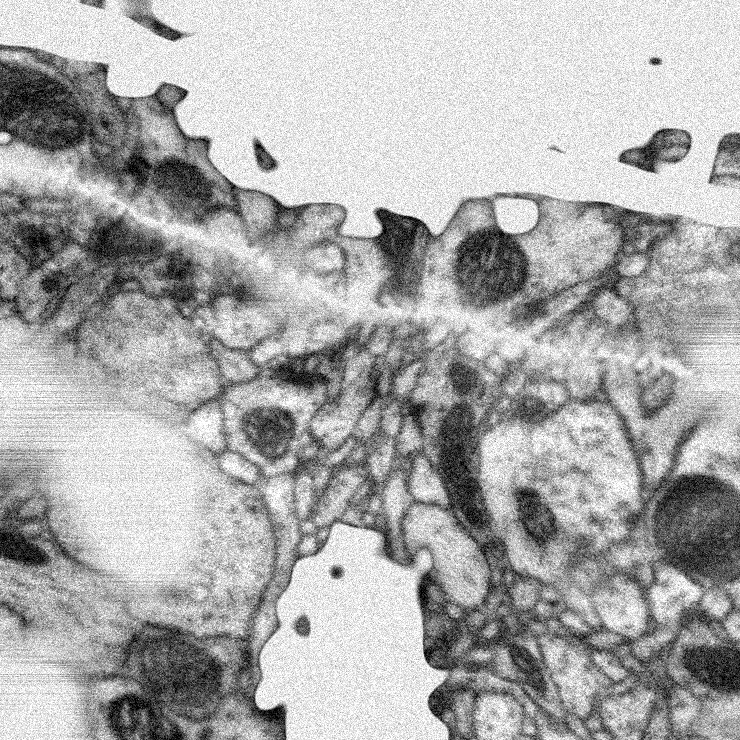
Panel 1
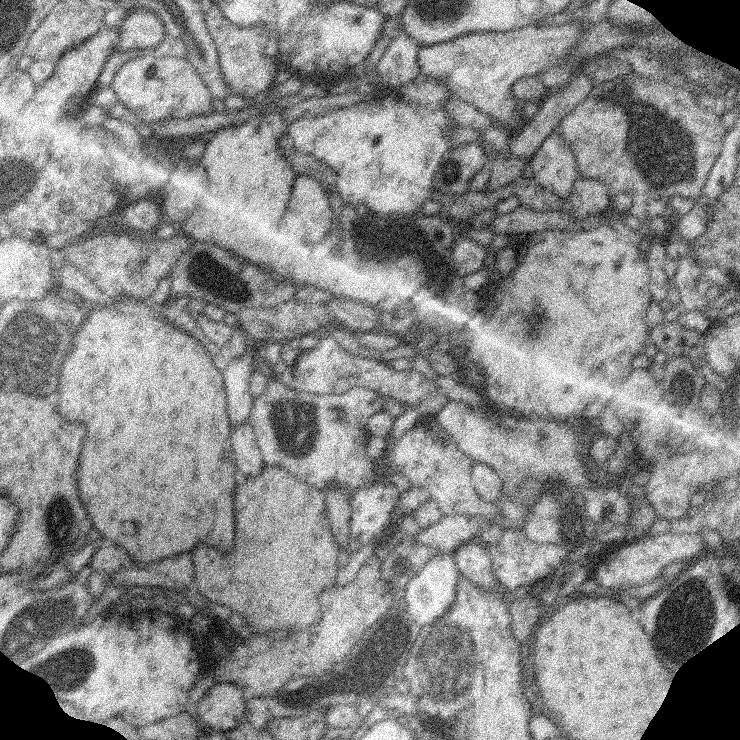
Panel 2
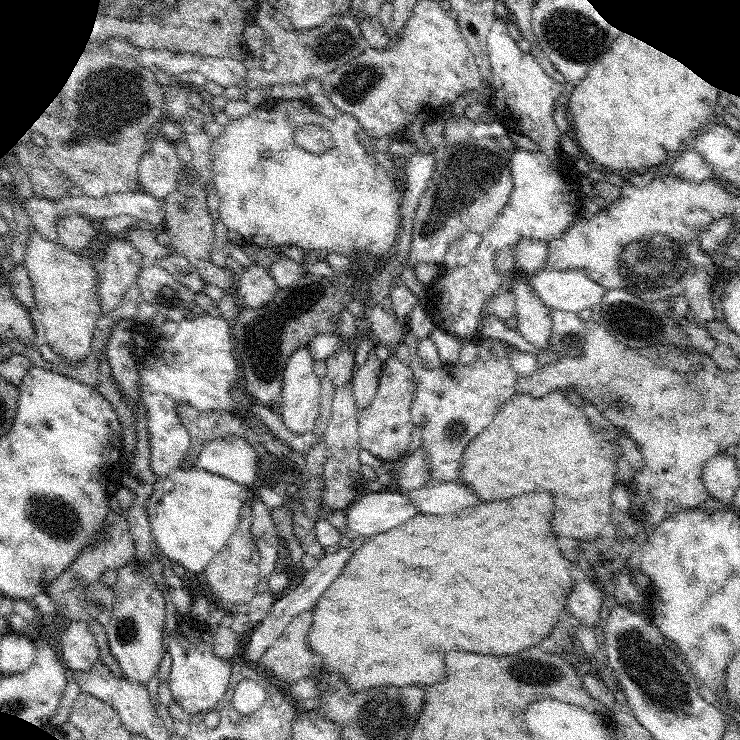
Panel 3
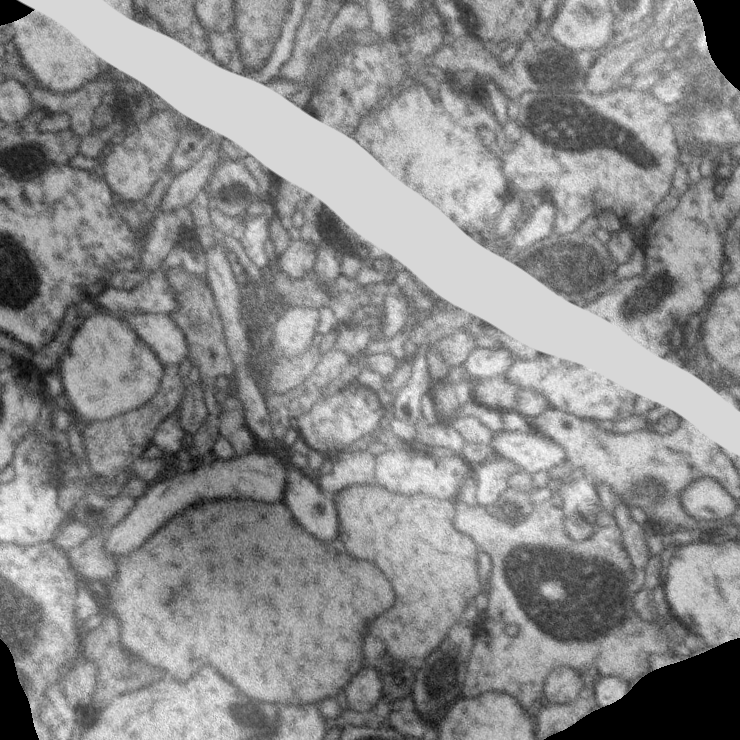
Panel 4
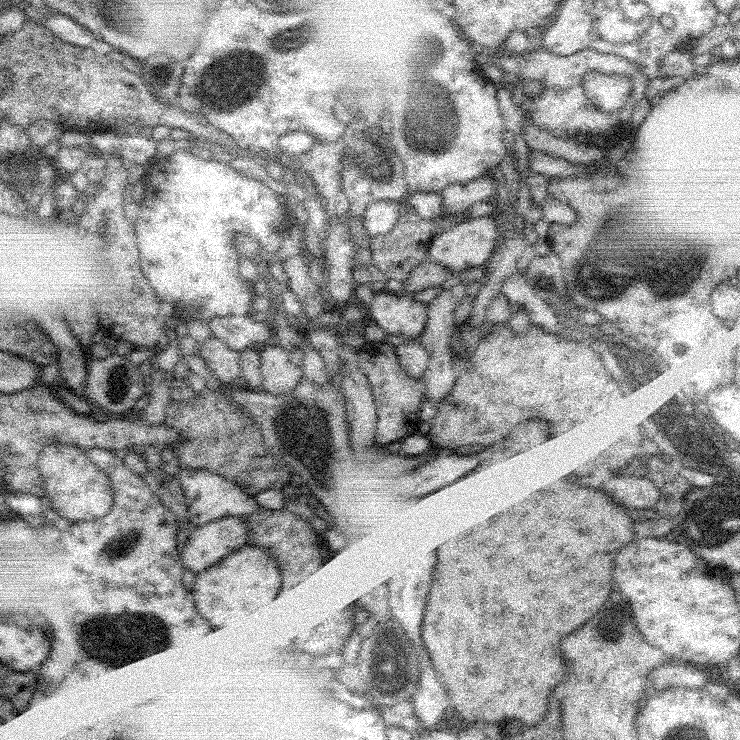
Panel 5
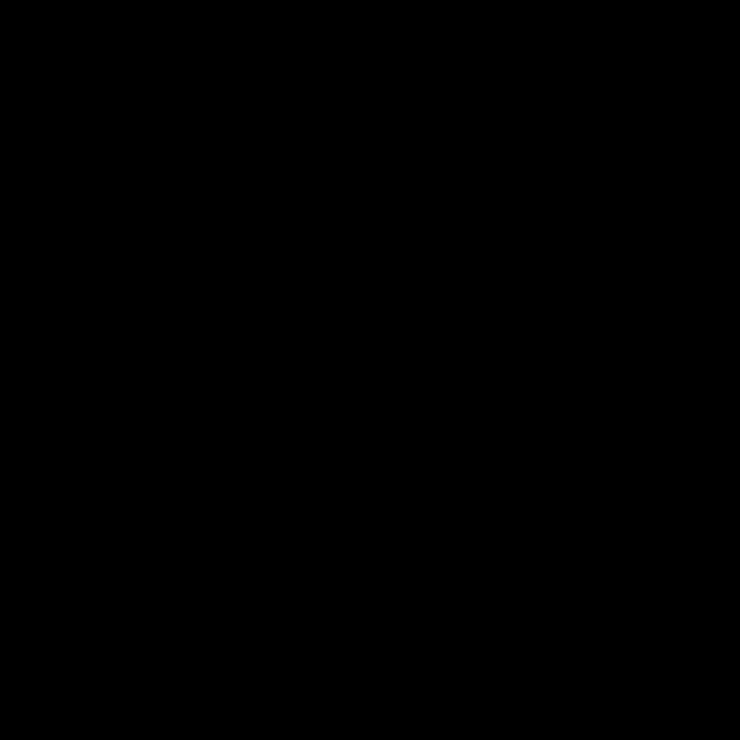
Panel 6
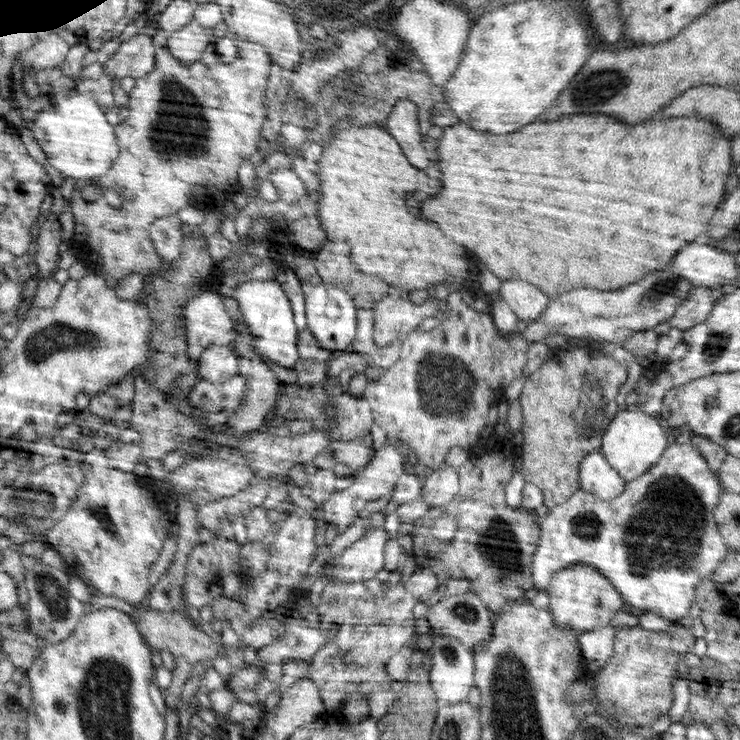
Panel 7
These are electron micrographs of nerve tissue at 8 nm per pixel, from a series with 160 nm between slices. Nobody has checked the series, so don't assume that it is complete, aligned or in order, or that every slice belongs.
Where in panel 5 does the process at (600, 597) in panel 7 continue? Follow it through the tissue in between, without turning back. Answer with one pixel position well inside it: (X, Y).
(79, 490)

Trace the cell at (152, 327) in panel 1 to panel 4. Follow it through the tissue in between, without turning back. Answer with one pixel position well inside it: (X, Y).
(413, 539)

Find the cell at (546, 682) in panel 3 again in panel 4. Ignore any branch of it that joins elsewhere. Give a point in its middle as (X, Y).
(197, 723)

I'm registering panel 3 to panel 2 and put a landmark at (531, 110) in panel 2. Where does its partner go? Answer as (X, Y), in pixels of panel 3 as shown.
(95, 233)

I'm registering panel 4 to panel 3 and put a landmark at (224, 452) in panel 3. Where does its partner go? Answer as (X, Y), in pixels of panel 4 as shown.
(186, 338)

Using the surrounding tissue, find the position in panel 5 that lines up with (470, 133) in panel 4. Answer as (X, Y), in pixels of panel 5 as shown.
(195, 181)

